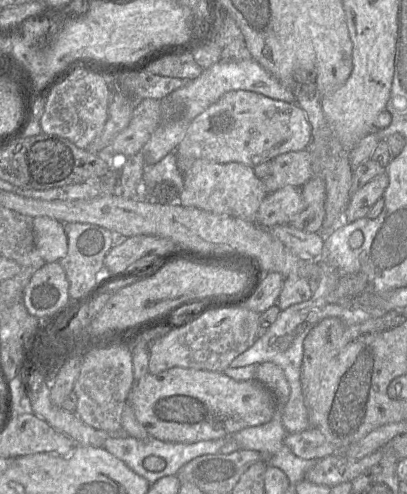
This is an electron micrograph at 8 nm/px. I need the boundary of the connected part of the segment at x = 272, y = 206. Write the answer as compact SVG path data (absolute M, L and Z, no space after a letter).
M285 186L264 198L254 224L260 225L261 228L290 224L302 209L302 187Z

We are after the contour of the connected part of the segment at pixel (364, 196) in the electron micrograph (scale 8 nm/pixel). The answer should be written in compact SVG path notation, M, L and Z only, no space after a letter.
M384 172L353 193L345 210L344 216L346 221L351 223L357 219L366 217L376 201L383 197L388 184L389 177Z

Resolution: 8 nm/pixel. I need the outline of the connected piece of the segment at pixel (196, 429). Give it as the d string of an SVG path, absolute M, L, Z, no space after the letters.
M173 367L158 374L148 373L134 383L128 395L138 422L150 437L166 442L195 443L203 440L225 438L244 428L269 422L277 411L273 393L256 379L237 381L224 372Z

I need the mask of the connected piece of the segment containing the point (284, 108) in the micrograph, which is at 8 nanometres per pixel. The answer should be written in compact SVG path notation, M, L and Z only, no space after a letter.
M236 90L225 93L189 123L175 152L181 172L189 170L197 159L222 164L237 162L254 168L281 154L306 149L311 140L311 125L304 110L296 102Z

